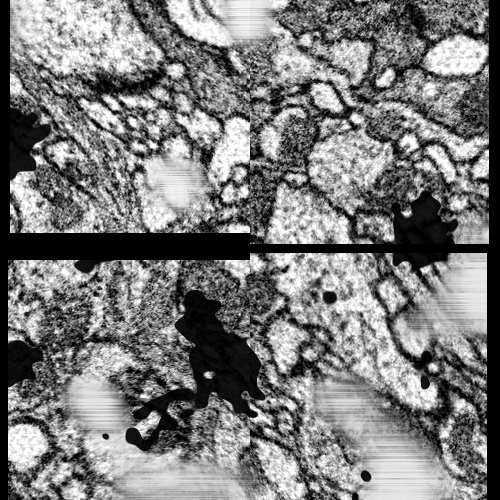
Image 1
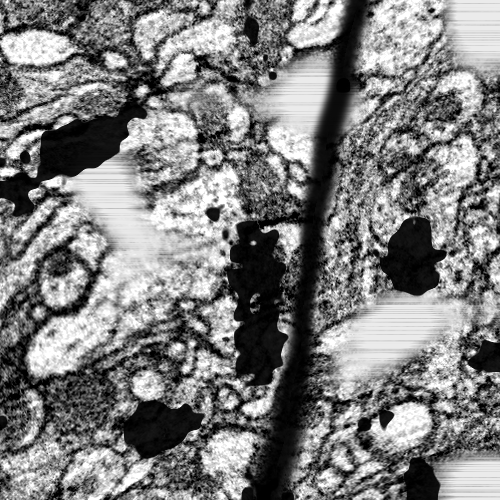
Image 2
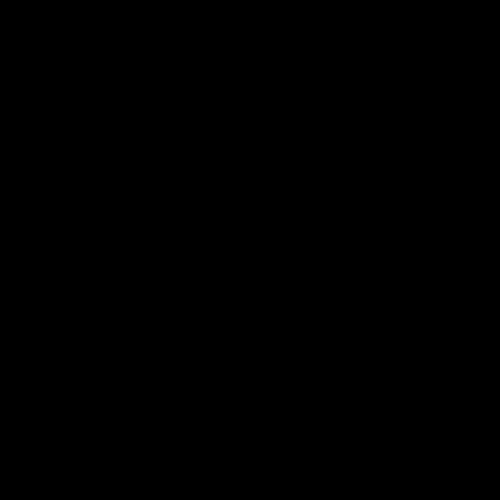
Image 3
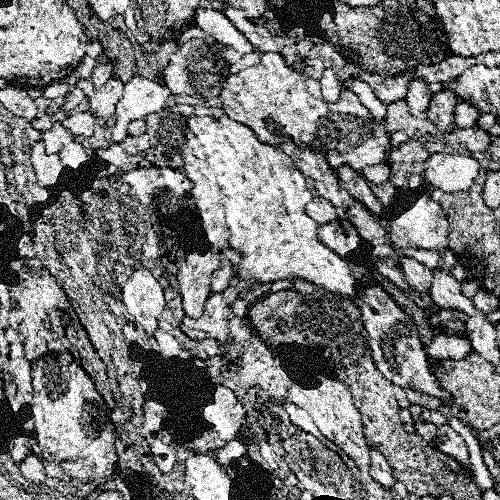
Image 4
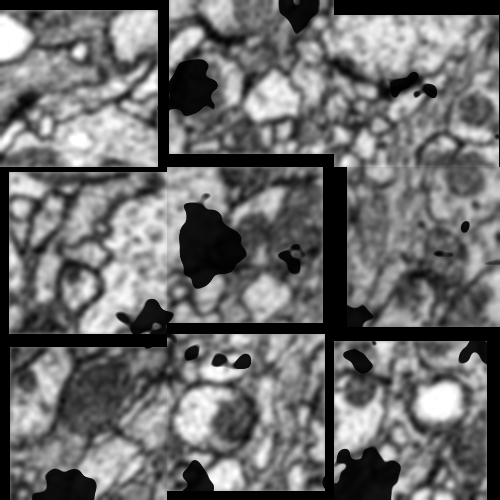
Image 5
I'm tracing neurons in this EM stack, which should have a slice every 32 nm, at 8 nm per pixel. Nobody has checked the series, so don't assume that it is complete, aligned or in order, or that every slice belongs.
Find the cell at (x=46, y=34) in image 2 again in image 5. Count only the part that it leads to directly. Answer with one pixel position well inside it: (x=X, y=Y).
(x=6, y=41)

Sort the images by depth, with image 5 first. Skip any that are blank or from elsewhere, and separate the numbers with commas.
5, 4, 1, 2

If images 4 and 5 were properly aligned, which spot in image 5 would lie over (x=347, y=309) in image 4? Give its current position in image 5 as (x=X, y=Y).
(x=79, y=380)

